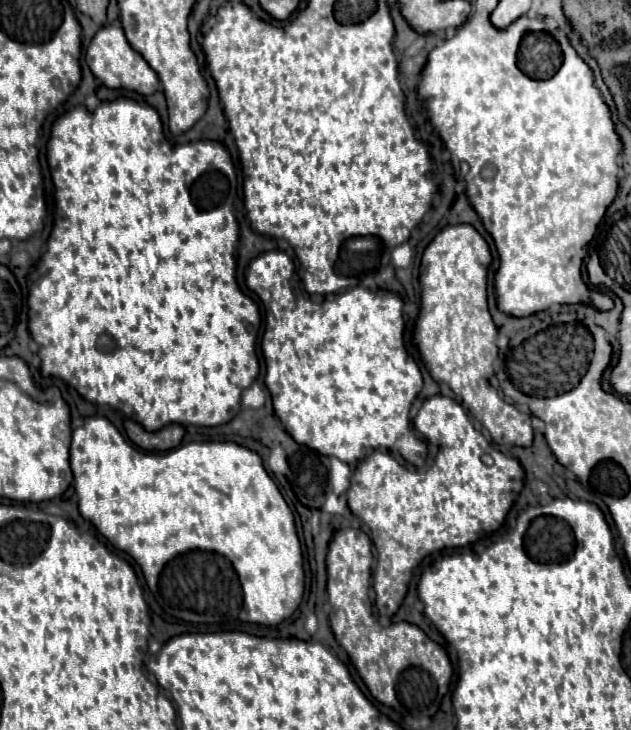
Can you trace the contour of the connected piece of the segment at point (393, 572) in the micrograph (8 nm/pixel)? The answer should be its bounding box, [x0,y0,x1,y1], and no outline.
[347,395,525,617]

